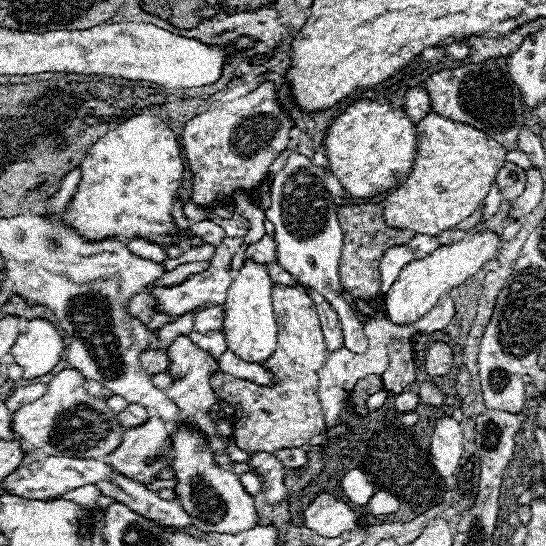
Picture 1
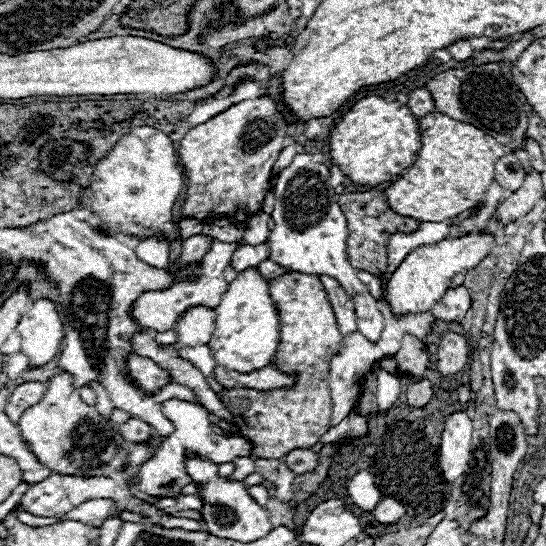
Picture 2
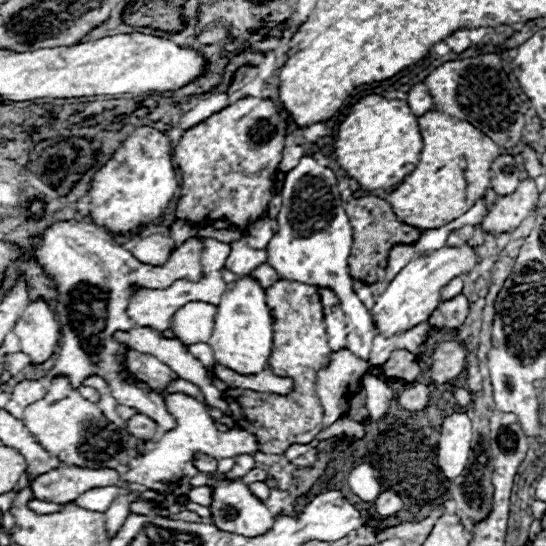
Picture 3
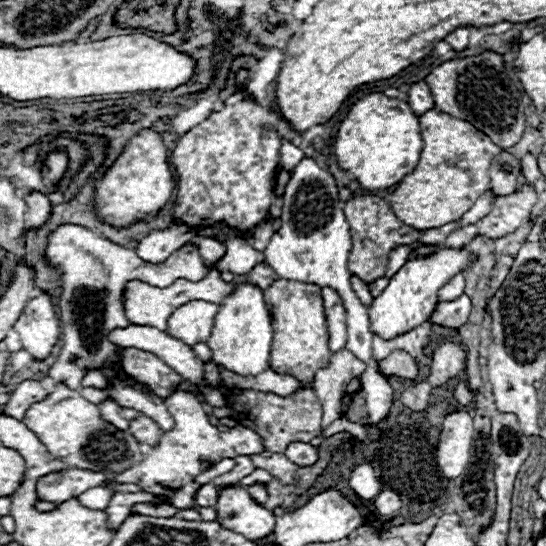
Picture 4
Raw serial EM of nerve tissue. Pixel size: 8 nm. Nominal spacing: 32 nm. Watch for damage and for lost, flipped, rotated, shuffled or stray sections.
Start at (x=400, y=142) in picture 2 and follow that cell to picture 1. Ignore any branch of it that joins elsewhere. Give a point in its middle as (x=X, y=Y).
(x=370, y=146)

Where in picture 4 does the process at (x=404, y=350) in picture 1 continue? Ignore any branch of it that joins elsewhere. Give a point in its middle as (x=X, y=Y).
(x=399, y=364)

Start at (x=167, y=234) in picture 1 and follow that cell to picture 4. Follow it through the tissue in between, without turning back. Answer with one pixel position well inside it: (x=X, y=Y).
(x=142, y=182)

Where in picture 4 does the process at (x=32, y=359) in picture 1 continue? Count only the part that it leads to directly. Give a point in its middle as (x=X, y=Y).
(x=38, y=330)

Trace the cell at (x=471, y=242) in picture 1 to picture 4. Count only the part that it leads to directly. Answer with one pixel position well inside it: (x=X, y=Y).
(x=411, y=296)

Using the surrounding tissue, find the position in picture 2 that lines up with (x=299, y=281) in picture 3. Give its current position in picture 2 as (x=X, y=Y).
(x=301, y=271)

